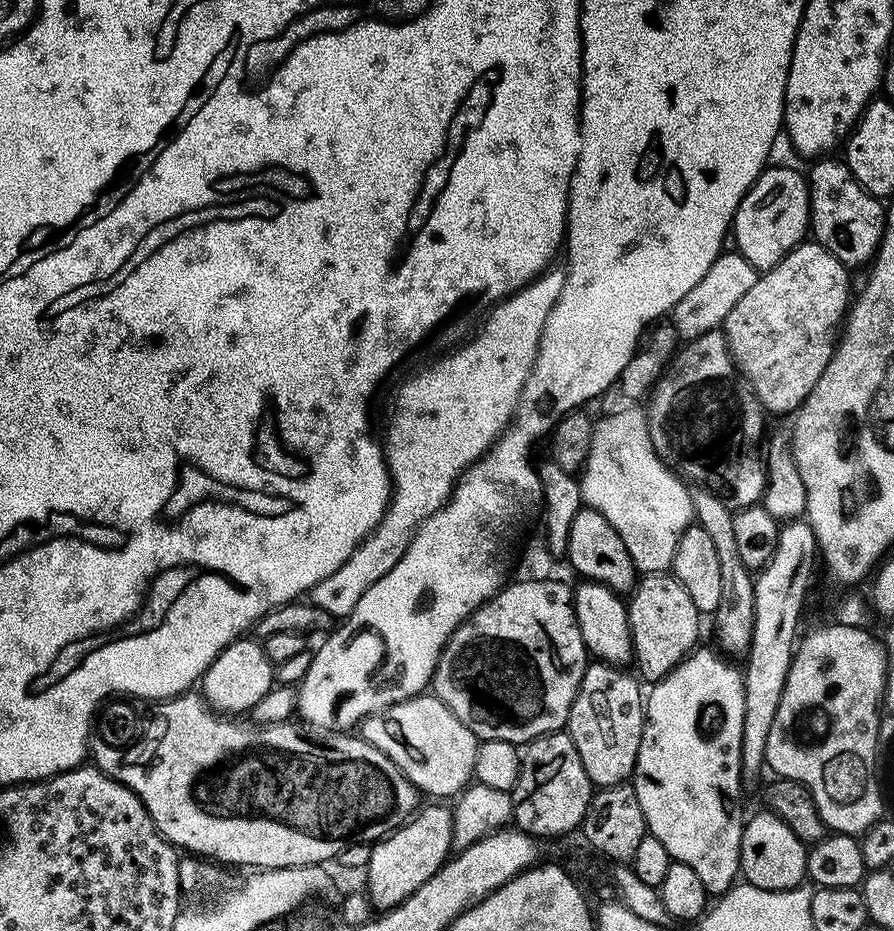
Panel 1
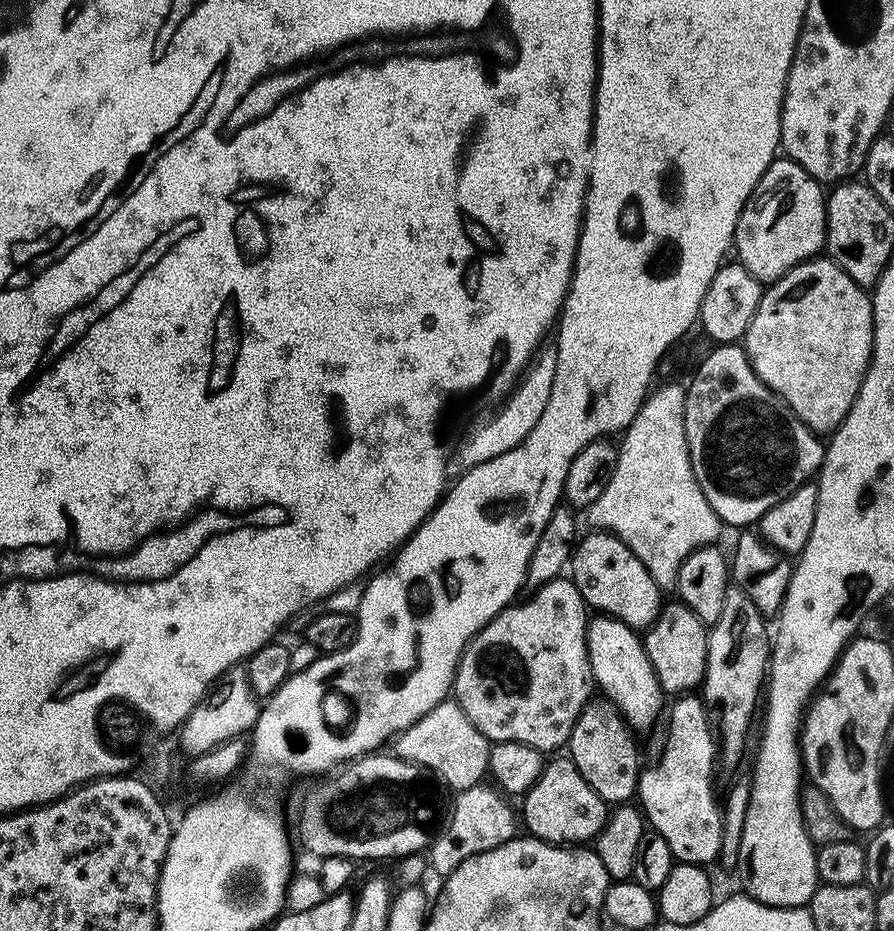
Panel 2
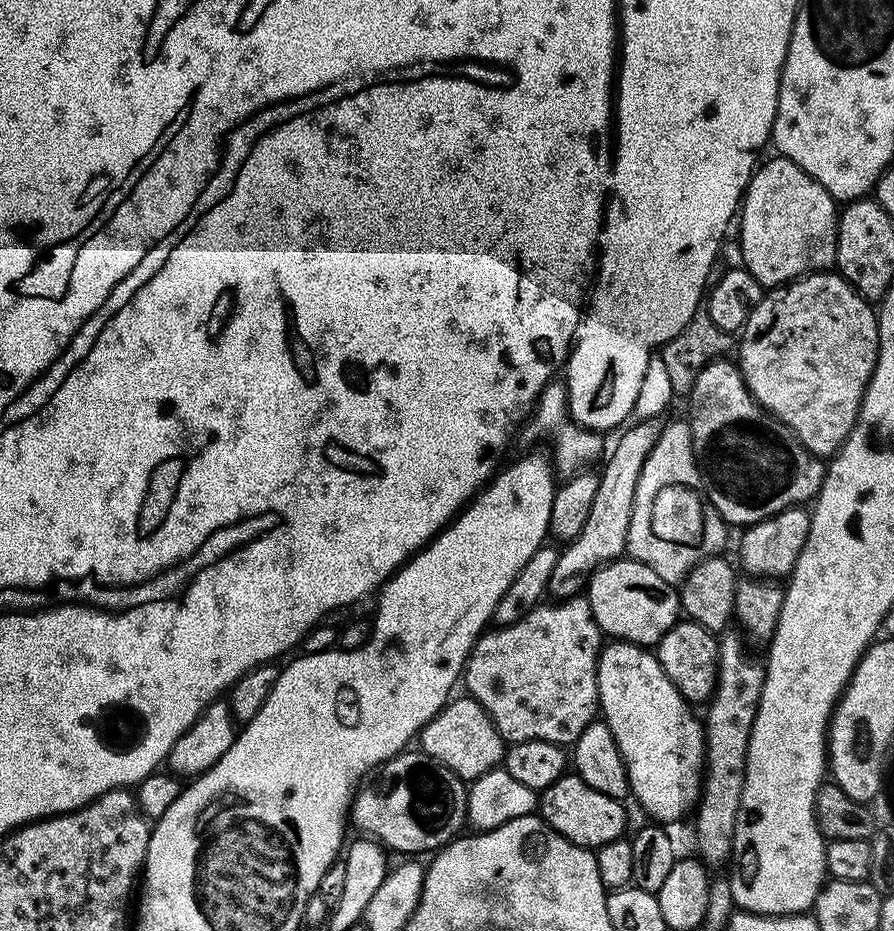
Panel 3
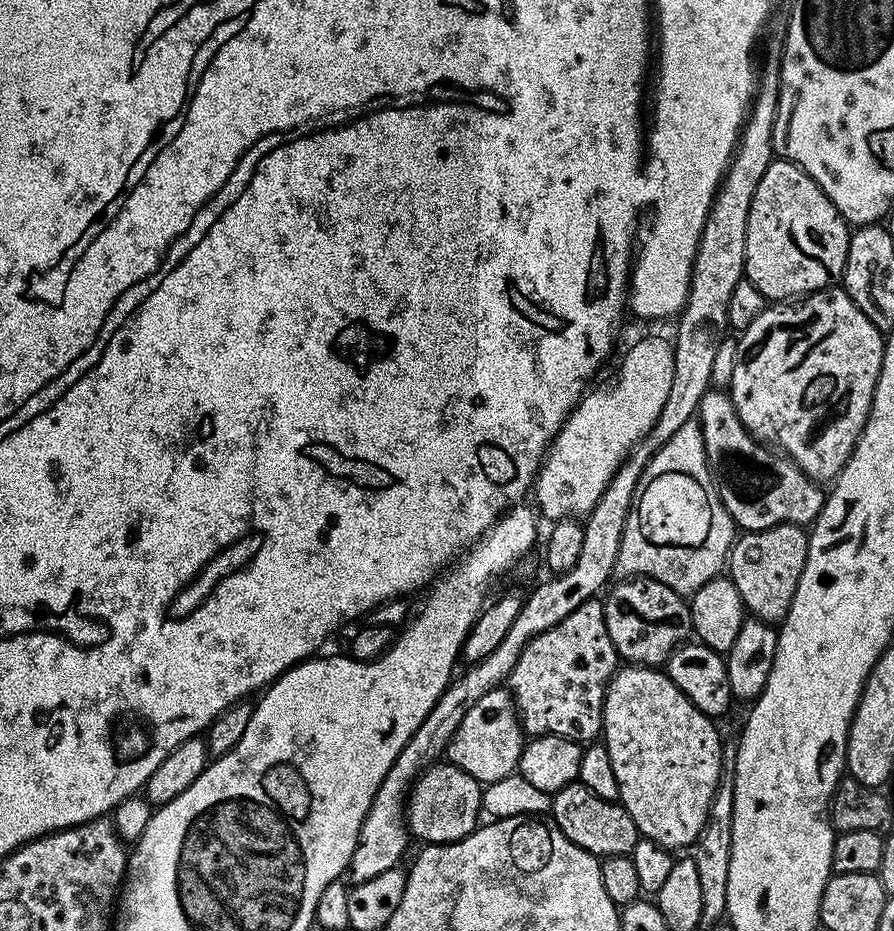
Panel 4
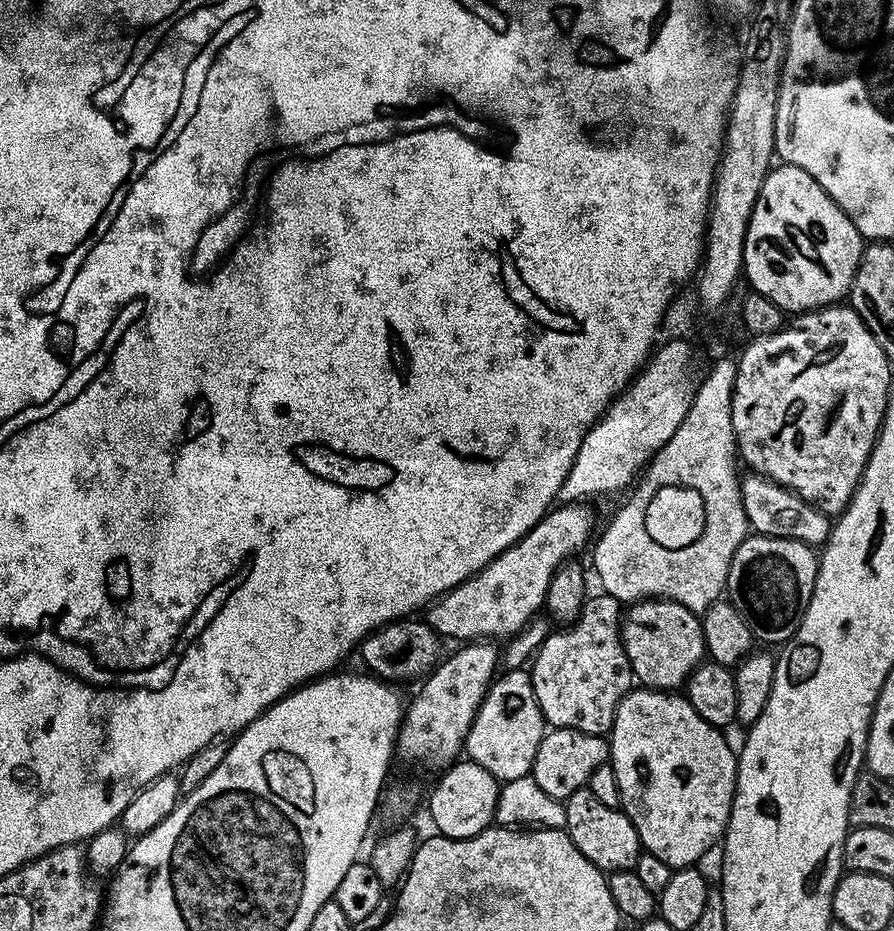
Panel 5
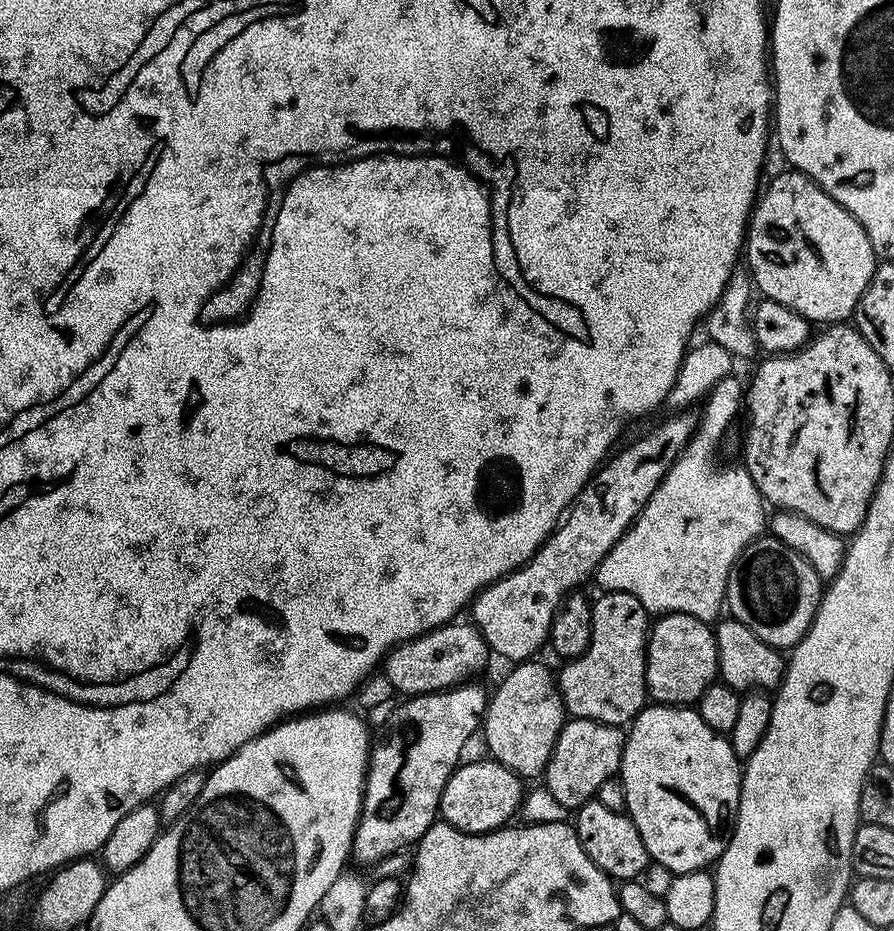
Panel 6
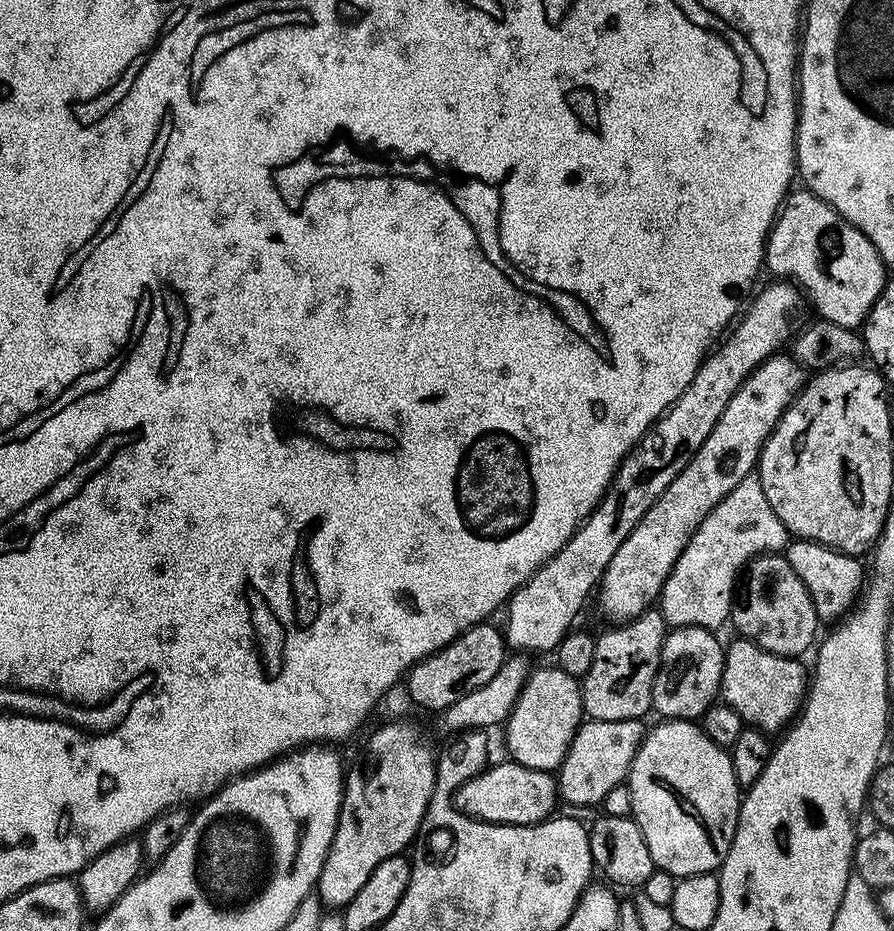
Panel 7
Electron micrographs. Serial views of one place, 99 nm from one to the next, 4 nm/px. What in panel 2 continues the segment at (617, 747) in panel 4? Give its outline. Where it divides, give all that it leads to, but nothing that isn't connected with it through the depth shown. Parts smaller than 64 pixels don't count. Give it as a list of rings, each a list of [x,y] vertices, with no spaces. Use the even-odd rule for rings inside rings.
[[[593,615],[588,621],[588,661],[595,687],[599,691],[601,688],[604,691],[601,693],[624,715],[629,728],[637,733],[646,731],[655,722],[660,707],[661,712],[665,707],[666,696],[660,690],[654,666],[650,666],[650,658],[637,629],[626,626],[613,616]]]

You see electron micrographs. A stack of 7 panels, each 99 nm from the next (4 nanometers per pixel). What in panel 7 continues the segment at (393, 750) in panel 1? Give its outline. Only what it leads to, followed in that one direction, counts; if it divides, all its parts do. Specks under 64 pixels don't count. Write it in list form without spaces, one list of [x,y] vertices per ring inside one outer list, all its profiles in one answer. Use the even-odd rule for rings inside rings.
[[[555,666],[540,668],[537,672],[535,669],[521,687],[520,697],[506,721],[511,759],[539,772],[555,773],[585,716],[582,684],[577,677]]]

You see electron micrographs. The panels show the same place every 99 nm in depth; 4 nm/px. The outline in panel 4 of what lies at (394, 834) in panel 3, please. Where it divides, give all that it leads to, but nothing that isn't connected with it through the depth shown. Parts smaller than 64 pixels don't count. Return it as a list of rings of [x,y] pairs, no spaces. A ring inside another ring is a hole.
[[[437,762],[416,777],[406,801],[409,833],[425,845],[452,844],[476,831],[482,820],[482,786],[456,764]]]

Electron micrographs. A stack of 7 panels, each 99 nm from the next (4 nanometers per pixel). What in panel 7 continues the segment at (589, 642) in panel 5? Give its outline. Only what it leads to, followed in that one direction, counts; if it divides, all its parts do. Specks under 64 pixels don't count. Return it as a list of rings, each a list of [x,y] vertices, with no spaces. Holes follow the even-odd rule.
[[[649,610],[616,627],[620,628],[596,636],[594,666],[582,678],[584,711],[593,720],[638,720],[652,708],[652,687],[666,635],[664,614]]]

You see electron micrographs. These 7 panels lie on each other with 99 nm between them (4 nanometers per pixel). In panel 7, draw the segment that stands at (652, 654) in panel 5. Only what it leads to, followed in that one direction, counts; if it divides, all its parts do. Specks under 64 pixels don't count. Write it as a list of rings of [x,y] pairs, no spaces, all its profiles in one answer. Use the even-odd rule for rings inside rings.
[[[672,628],[665,635],[662,654],[660,655],[660,669],[652,687],[652,708],[661,712],[661,717],[669,720],[699,721],[704,711],[717,703],[720,696],[720,683],[724,669],[725,645],[720,645],[715,631],[707,628]]]

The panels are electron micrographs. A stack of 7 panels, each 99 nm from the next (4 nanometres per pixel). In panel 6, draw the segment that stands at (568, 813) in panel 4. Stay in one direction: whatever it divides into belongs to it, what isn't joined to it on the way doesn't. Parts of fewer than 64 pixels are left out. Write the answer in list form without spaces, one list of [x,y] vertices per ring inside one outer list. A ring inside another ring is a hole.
[[[593,798],[575,809],[574,827],[590,862],[594,862],[594,866],[601,868],[613,881],[623,882],[643,877],[650,857],[642,842],[642,834],[638,834],[638,826],[634,826],[632,819],[624,812],[610,810],[602,806],[600,800]]]

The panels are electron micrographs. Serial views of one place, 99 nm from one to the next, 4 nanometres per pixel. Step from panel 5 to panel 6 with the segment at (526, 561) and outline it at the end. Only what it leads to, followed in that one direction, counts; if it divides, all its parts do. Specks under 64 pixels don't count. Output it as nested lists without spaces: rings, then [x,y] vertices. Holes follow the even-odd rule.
[[[676,414],[680,416],[658,425],[645,440],[636,440],[629,448],[617,451],[598,474],[593,475],[587,489],[580,493],[579,502],[568,509],[556,531],[535,556],[495,584],[489,584],[472,601],[471,623],[480,629],[495,655],[497,652],[511,662],[523,662],[535,657],[536,651],[548,644],[548,631],[565,596],[579,589],[576,587],[595,573],[602,558],[606,558],[608,551],[631,528],[660,485],[660,479],[671,470],[673,462],[692,440],[697,417],[688,414]]]

